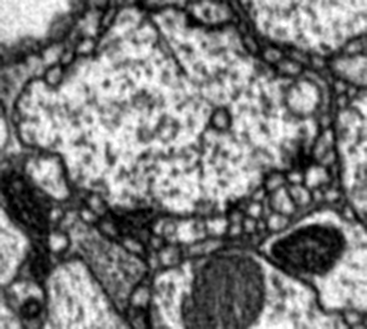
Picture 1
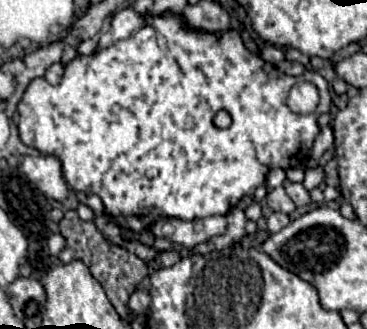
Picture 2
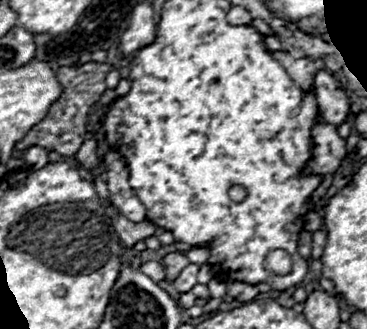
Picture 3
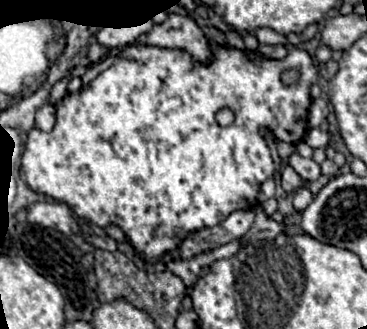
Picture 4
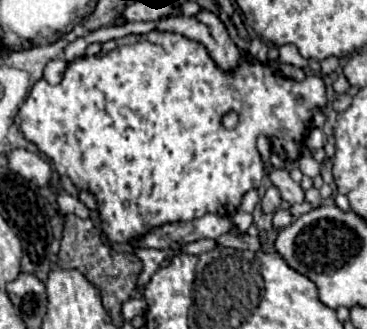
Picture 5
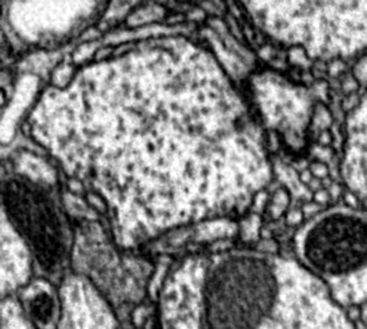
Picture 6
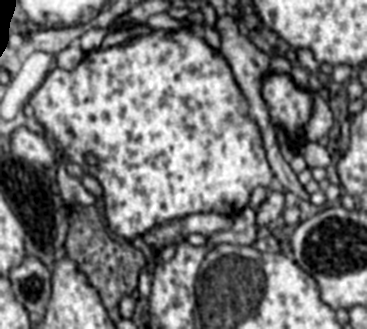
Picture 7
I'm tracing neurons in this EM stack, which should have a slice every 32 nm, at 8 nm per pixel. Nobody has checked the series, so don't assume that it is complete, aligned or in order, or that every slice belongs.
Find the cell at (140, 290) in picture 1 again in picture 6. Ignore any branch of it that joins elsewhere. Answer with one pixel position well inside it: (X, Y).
(141, 313)

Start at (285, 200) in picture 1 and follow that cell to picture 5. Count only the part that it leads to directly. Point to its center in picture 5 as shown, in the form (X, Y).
(272, 201)

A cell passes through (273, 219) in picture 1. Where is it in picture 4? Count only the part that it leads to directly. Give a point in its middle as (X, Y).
(302, 199)

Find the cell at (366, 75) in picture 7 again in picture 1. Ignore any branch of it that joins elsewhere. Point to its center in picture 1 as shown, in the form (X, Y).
(362, 70)

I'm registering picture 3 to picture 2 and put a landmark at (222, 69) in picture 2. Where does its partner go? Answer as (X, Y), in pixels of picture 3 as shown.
(286, 177)

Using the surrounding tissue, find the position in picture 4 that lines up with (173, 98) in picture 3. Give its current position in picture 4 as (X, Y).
(128, 183)

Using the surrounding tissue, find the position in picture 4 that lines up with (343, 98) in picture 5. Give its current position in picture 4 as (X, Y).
(330, 65)

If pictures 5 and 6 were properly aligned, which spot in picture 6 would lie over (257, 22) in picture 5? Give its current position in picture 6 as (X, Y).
(264, 23)

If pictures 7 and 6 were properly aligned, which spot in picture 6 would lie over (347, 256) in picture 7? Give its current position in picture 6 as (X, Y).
(353, 252)

